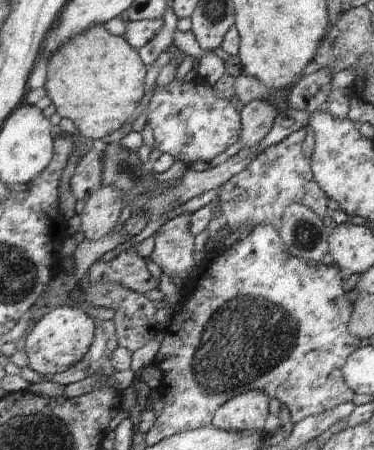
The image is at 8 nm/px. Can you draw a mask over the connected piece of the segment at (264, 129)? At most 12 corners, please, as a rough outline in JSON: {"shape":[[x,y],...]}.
{"shape":[[269,100],[242,107],[243,146],[258,146],[281,110]]}

